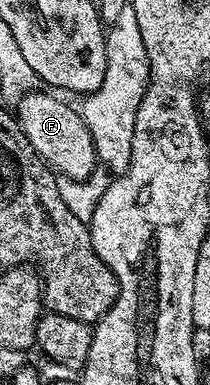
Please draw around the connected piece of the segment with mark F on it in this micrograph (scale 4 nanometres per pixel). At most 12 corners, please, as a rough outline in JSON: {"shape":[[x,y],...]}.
{"shape":[[51,92],[19,98],[32,150],[61,178],[98,169],[94,139]]}

